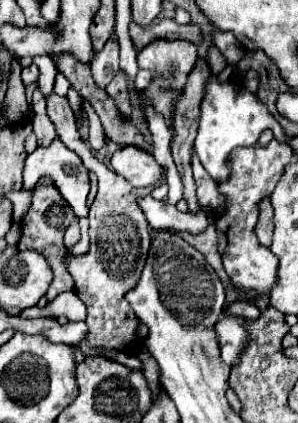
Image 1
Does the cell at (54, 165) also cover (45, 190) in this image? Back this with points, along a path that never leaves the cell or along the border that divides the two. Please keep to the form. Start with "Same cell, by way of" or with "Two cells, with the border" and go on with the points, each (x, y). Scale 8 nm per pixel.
Two cells, with the border (34, 189), (42, 176), (50, 176), (56, 188), (60, 191), (62, 198), (72, 207), (77, 217)

